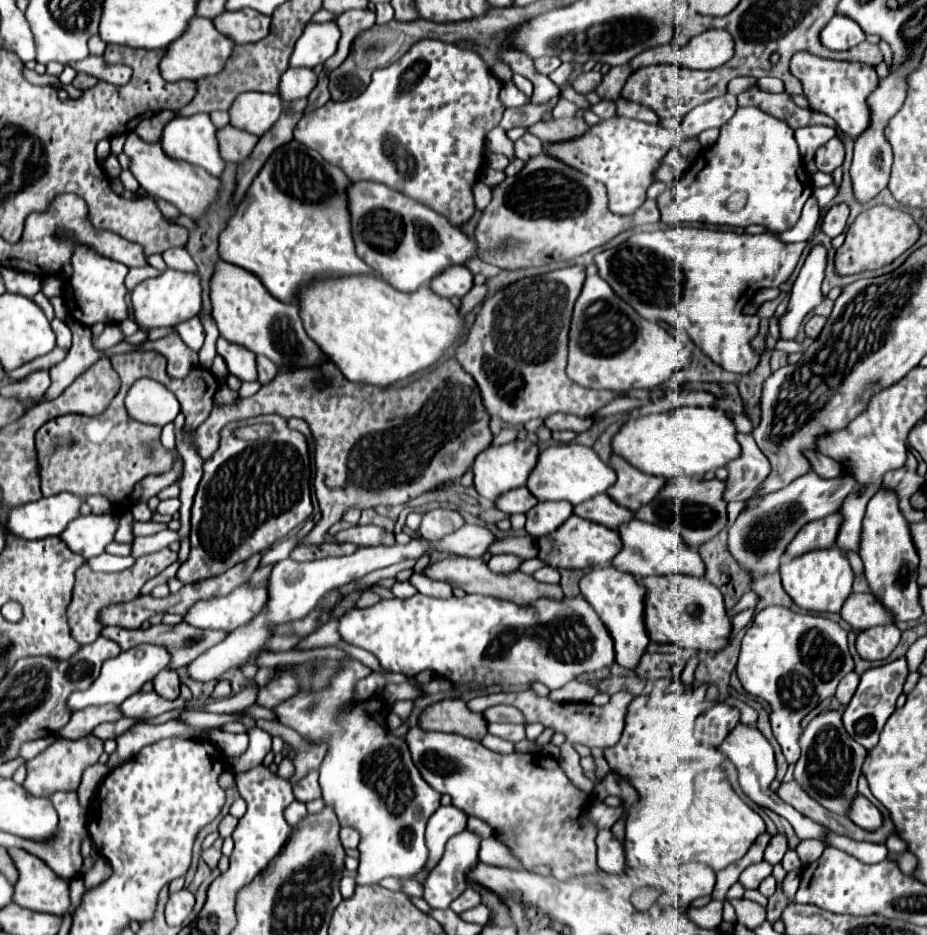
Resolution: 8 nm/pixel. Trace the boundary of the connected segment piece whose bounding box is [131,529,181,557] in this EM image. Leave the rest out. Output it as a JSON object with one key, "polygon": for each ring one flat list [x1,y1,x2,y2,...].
{"polygon":[[171,529,159,531,159,533,149,535,149,537,135,537,131,555,133,557,143,557,143,555,149,555,149,553,155,553,155,551,161,551,161,549,169,547,173,541,181,541,181,537,179,537,177,531,171,531]]}

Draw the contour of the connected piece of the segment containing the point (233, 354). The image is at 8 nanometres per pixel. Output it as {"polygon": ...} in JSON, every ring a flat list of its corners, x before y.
{"polygon":[[223,337,217,339,217,353,225,359,229,373,239,377,241,381,257,381,257,357,247,351,245,347,239,347,235,343,227,343]]}

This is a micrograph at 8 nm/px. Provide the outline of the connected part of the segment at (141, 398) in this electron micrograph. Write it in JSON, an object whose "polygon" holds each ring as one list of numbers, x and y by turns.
{"polygon":[[141,378,132,385,125,397,125,407,133,419,159,427,171,423,181,411,175,395,149,378]]}

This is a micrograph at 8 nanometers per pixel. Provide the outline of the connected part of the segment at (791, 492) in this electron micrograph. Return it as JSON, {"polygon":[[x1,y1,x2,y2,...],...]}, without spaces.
{"polygon":[[811,471,797,477,793,483,789,483,779,491,751,499,739,513,737,521,729,527,729,539,727,539,729,553,753,577,775,573,779,569,781,555,785,553,793,537,799,533,799,529,809,521,823,519,835,513,839,509,841,499,845,499,853,487,855,481,851,481,849,477,823,479]]}

